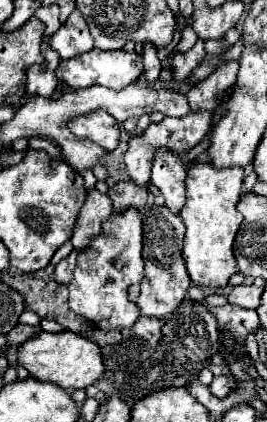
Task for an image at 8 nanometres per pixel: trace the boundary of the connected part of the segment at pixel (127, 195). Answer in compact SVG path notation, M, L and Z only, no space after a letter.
M131 178L119 180L113 188L109 188L109 196L113 200L113 212L123 212L127 208L145 208L149 196L149 184L139 188Z

